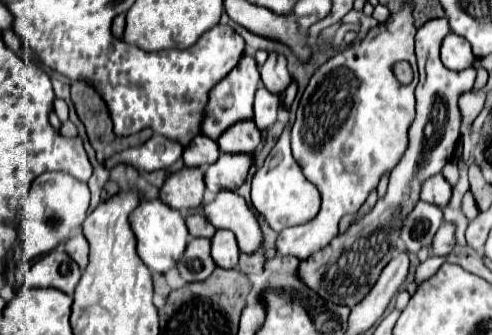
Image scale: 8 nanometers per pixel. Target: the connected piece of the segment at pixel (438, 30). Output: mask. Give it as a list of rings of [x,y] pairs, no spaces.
[[[440,17],[422,25],[416,33],[416,55],[424,57],[426,81],[422,89],[416,91],[416,119],[408,131],[410,145],[390,175],[388,193],[376,207],[358,219],[344,235],[332,239],[332,243],[314,253],[310,259],[300,261],[298,275],[300,279],[316,291],[322,299],[354,307],[362,301],[368,291],[374,287],[380,271],[394,257],[396,241],[400,239],[400,227],[404,217],[420,199],[420,185],[428,177],[442,171],[442,167],[452,159],[456,143],[460,141],[460,123],[462,115],[458,109],[458,97],[472,89],[476,79],[476,69],[450,71],[440,61],[440,43],[450,33],[448,19]]]

